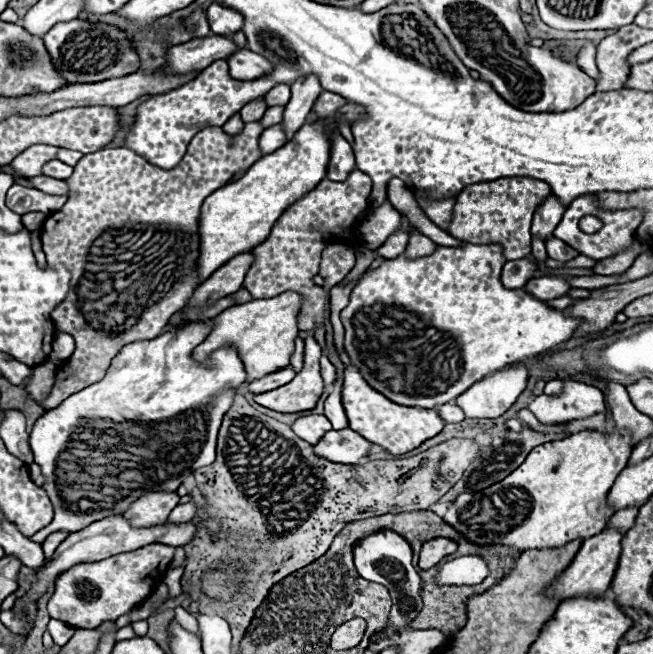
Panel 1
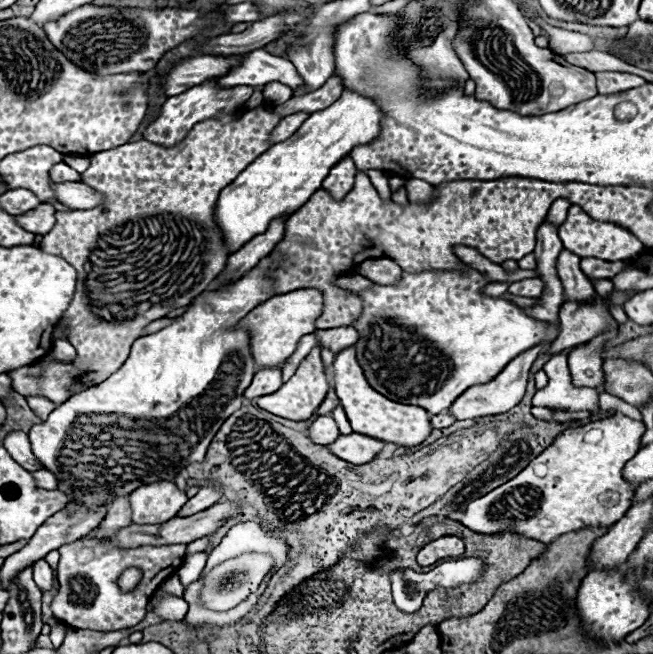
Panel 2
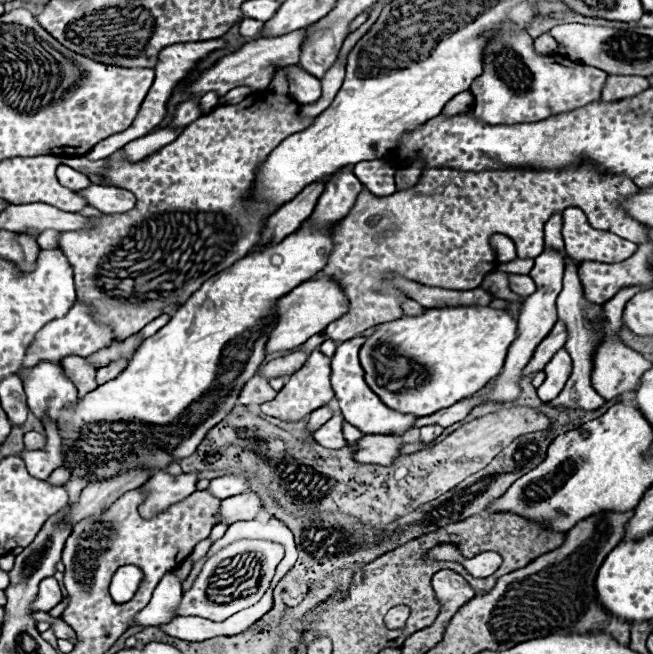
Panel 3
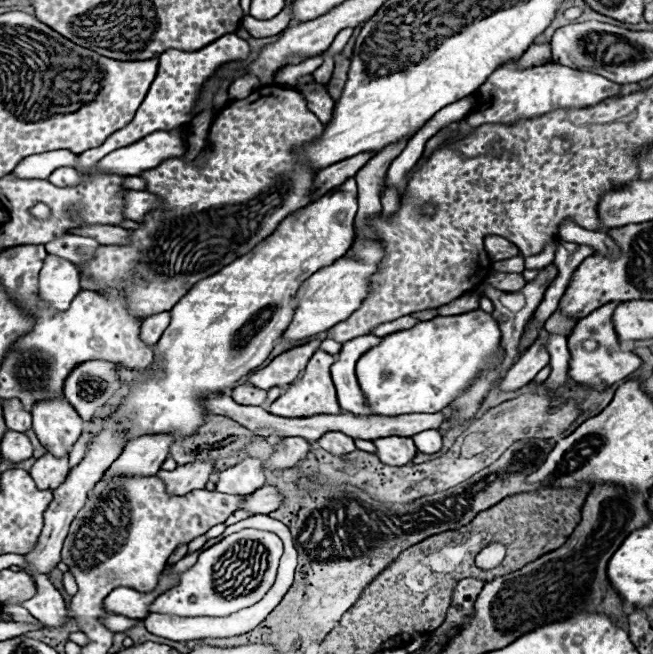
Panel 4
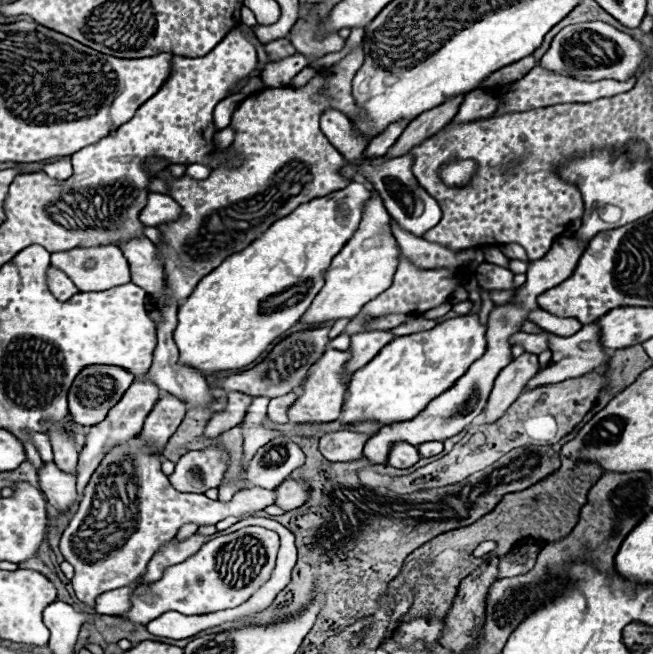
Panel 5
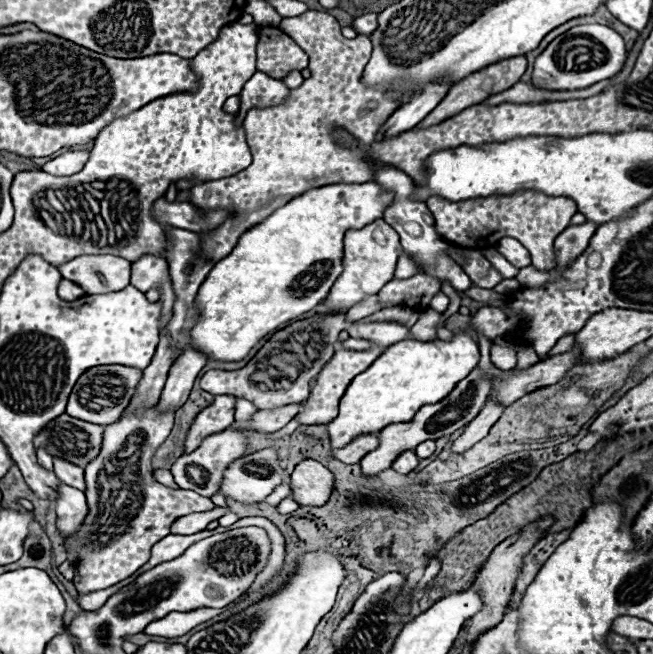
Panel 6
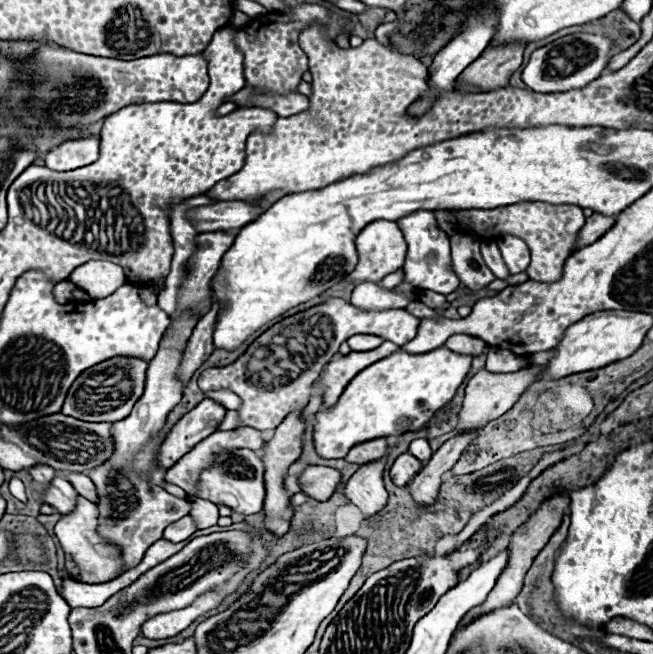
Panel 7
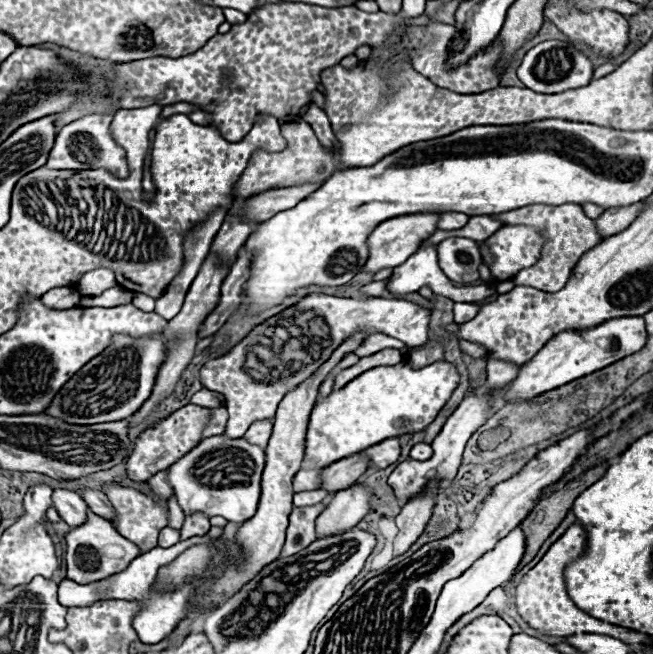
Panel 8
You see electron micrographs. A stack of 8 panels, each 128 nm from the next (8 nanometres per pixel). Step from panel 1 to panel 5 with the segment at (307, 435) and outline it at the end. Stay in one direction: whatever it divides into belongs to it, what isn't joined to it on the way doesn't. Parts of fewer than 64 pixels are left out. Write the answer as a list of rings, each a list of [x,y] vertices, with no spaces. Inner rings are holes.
[[[330,432],[320,440],[320,452],[330,462],[354,462],[362,458],[368,436],[356,436],[356,432]]]

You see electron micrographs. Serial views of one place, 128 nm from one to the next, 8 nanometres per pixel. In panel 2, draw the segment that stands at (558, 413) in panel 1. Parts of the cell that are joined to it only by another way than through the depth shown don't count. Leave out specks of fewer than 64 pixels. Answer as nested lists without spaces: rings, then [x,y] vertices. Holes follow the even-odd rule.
[[[556,354],[544,364],[548,374],[548,386],[536,390],[532,404],[548,406],[558,410],[598,410],[596,390],[592,388],[574,388],[572,376],[568,370],[566,354]]]

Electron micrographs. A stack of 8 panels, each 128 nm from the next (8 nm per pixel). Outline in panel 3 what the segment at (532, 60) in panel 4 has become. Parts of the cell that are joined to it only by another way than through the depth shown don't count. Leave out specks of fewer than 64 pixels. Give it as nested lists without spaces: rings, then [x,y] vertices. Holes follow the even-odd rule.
[[[542,34],[534,40],[534,48],[536,52],[540,52],[540,56],[546,56],[546,54],[554,54],[556,52],[556,40],[550,36],[550,34]]]

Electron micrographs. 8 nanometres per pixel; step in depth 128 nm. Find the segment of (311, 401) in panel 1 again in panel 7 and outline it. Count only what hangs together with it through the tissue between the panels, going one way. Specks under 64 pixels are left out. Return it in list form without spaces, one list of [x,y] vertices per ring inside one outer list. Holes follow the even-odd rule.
[[[384,342],[376,350],[350,352],[348,356],[340,356],[338,360],[332,360],[326,366],[326,374],[322,378],[324,406],[328,406],[328,408],[334,406],[336,400],[340,398],[340,392],[344,392],[344,388],[348,386],[348,380],[352,380],[352,376],[362,372],[362,368],[368,368],[368,364],[374,364],[376,360],[382,360],[384,356],[390,356],[392,352],[396,352],[396,348],[398,346],[392,344],[392,342]]]

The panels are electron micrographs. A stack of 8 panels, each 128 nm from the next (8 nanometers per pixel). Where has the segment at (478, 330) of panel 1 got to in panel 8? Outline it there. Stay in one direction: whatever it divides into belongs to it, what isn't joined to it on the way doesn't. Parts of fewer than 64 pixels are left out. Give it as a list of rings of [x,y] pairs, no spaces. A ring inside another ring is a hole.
[[[444,360],[420,370],[412,370],[404,362],[372,368],[314,404],[306,430],[306,460],[326,468],[388,436],[420,432],[438,416],[456,386],[456,368]]]

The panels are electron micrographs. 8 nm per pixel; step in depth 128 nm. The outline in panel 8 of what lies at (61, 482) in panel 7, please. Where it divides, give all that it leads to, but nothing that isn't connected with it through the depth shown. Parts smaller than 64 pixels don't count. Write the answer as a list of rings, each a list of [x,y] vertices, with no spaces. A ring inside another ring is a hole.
[[[54,490],[52,494],[54,508],[58,510],[60,518],[70,526],[76,528],[76,524],[82,524],[88,518],[88,506],[76,492],[70,490]]]

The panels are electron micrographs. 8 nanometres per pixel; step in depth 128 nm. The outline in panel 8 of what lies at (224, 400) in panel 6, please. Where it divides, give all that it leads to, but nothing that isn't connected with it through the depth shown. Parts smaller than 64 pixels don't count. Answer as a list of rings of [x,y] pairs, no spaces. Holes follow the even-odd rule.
[[[186,404],[180,410],[172,412],[170,416],[162,418],[160,422],[156,422],[154,426],[146,428],[136,438],[134,452],[128,458],[128,462],[126,462],[126,474],[128,474],[128,478],[134,480],[134,482],[144,482],[150,476],[154,476],[156,472],[166,470],[172,462],[176,462],[186,452],[190,452],[200,442],[200,438],[202,438],[202,428],[208,422],[208,414],[210,414],[208,408]]]

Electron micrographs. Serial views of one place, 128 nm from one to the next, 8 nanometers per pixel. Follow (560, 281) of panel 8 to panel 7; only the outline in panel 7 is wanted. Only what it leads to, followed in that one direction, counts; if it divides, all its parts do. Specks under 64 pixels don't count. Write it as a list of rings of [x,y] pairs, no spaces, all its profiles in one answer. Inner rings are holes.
[[[518,202],[516,206],[502,206],[494,210],[460,210],[452,212],[458,218],[458,228],[478,236],[480,240],[496,240],[502,234],[522,238],[532,250],[532,262],[528,266],[528,280],[556,282],[562,276],[562,268],[576,248],[580,228],[586,224],[586,216],[580,206],[572,204],[546,204],[546,202]]]

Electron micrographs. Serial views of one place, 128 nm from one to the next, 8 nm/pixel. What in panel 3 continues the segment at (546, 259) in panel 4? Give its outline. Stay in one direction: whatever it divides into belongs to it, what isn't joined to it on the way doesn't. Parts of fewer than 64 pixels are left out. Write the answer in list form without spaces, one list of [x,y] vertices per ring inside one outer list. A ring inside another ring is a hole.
[[[554,214],[544,226],[544,248],[564,252],[564,242],[560,236],[560,214]]]

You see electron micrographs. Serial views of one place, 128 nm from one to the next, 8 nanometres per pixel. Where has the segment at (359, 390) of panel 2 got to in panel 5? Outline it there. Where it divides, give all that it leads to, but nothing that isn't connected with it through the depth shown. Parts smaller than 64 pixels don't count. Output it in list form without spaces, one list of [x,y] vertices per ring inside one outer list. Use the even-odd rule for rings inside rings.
[[[368,330],[368,332],[358,332],[351,338],[350,353],[352,359],[349,360],[349,369],[345,370],[345,380],[348,387],[351,375],[359,368],[366,365],[384,344],[392,342],[394,334],[390,330]]]

